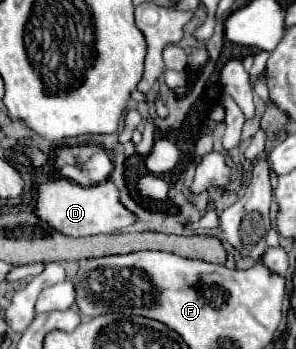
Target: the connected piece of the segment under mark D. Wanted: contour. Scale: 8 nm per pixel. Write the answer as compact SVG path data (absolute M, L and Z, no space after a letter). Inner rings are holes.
M49 179L37 187L37 209L35 213L47 221L55 231L63 235L99 235L99 233L115 233L125 229L137 221L137 215L131 213L119 199L117 185L107 179L103 183L83 187L77 183L69 183L67 179Z

